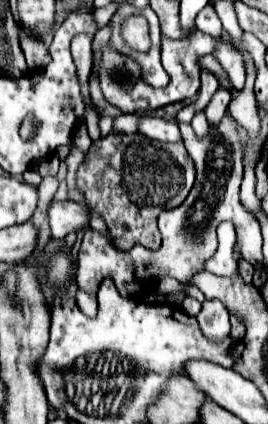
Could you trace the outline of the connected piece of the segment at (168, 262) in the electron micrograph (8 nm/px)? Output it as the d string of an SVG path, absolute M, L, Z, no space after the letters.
M225 116L217 128L211 128L209 136L197 138L193 132L183 130L183 142L189 152L197 152L199 156L191 156L197 168L197 180L193 192L187 196L181 208L173 208L171 212L161 212L158 217L158 228L161 232L162 244L159 250L148 250L141 245L134 246L129 252L117 250L111 240L97 232L87 230L79 248L79 268L77 268L77 286L89 294L97 294L97 288L103 278L111 278L121 296L133 298L145 294L145 290L153 290L163 276L171 276L181 284L191 282L191 278L203 270L203 264L217 250L217 226L223 220L241 224L239 220L245 216L245 208L239 202L239 186L243 180L243 164L241 164L241 142L235 130L235 122L231 116Z

